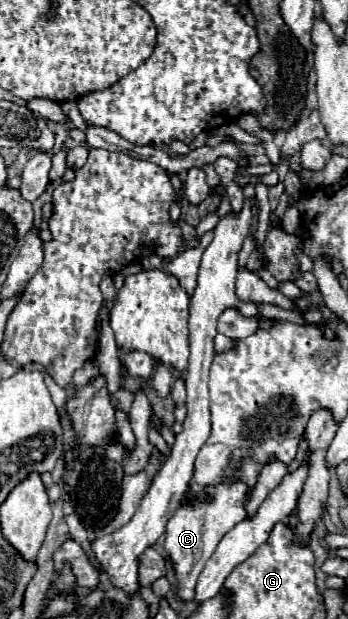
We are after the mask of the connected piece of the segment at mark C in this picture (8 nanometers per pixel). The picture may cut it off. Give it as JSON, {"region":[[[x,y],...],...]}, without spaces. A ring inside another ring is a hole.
{"region":[[[226,478],[224,482],[220,482],[216,486],[206,486],[204,494],[196,496],[196,498],[190,494],[190,490],[184,492],[184,498],[182,498],[178,510],[166,524],[166,542],[164,542],[164,548],[170,554],[170,560],[172,560],[172,566],[176,572],[180,600],[184,600],[184,602],[194,600],[194,594],[196,594],[194,586],[196,586],[196,580],[198,580],[206,560],[212,556],[212,552],[216,550],[222,536],[234,524],[244,520],[246,494],[248,494],[248,486],[246,486],[246,482],[242,482],[238,478]]]}

